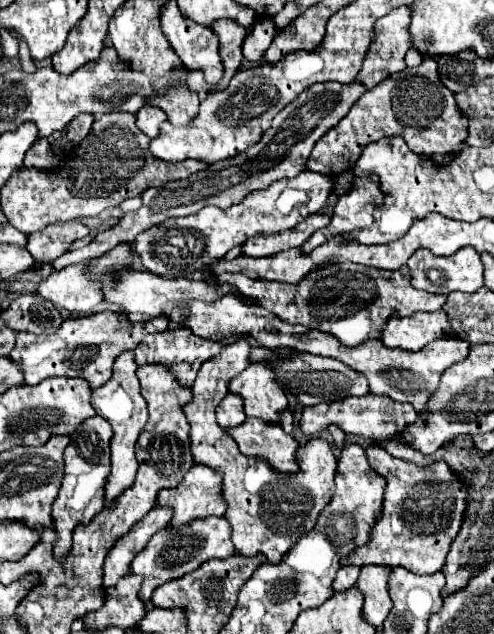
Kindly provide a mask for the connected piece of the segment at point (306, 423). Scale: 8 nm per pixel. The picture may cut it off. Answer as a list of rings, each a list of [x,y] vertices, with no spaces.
[[[366,394],[366,396],[348,396],[342,400],[328,400],[320,402],[316,406],[308,406],[302,412],[300,418],[300,430],[306,436],[314,436],[322,430],[328,428],[328,424],[338,424],[346,434],[358,434],[366,438],[388,438],[396,436],[406,428],[406,424],[416,422],[416,412],[414,406],[408,402],[394,402],[388,396],[376,396],[376,394]]]

